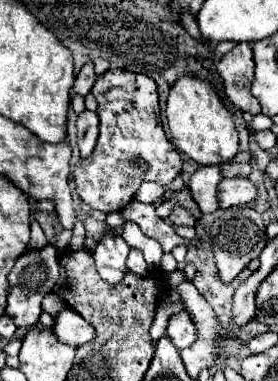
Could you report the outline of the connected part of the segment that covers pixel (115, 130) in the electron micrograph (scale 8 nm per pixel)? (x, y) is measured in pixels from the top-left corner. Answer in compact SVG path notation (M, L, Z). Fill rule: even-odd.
M107 70L97 78L91 92L99 104L99 140L93 154L79 160L73 180L77 194L85 204L109 214L123 210L133 200L143 180L161 186L171 184L171 180L181 172L181 156L163 132L157 84L153 78L129 70ZM137 158L141 158L147 168L141 168L141 164L135 162Z

